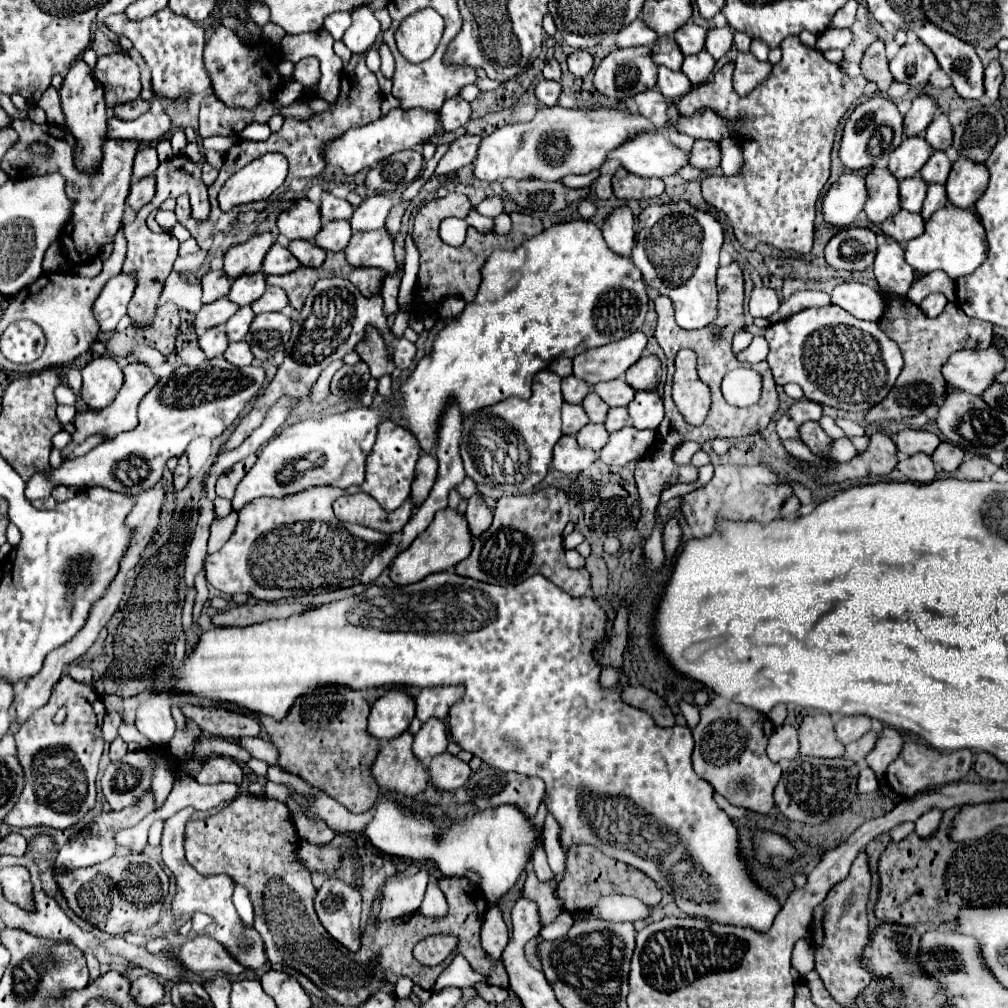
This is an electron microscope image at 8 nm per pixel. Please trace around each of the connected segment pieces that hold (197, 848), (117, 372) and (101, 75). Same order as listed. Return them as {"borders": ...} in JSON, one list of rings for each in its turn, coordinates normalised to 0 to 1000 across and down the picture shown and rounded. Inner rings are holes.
{"borders":[[[[248,788],[234,790],[232,796],[228,796],[212,810],[202,813],[188,813],[185,817],[183,831],[185,853],[192,863],[196,863],[200,869],[226,867],[234,877],[246,883],[252,897],[252,921],[262,933],[266,952],[280,956],[294,954],[292,960],[313,974],[335,996],[357,998],[377,980],[377,976],[385,974],[393,978],[397,970],[407,970],[411,976],[427,982],[446,952],[425,960],[415,956],[415,952],[409,948],[409,940],[421,929],[435,925],[448,925],[450,929],[456,929],[456,937],[450,946],[462,948],[470,962],[478,962],[486,976],[504,980],[504,966],[498,950],[486,950],[476,938],[476,919],[484,897],[476,881],[470,879],[464,871],[435,873],[435,879],[444,895],[444,907],[440,911],[423,911],[415,905],[409,905],[403,909],[377,913],[375,917],[379,899],[379,887],[375,887],[369,897],[365,923],[359,929],[359,938],[355,944],[347,944],[337,938],[323,923],[319,923],[319,917],[310,899],[313,881],[308,873],[306,861],[302,861],[294,849],[296,837],[298,831],[286,800],[270,792],[252,792]]],[[[97,353],[87,359],[81,365],[81,375],[81,397],[93,407],[107,403],[115,395],[123,379],[121,365],[109,353]]],[[[125,52],[99,56],[93,75],[101,81],[103,97],[109,107],[135,99],[139,93],[139,67]]]]}

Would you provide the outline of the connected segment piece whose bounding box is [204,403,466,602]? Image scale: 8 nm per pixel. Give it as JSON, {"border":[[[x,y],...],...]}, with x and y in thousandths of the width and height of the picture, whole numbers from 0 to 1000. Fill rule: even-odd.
{"border":[[[444,401],[434,429],[433,454],[437,464],[433,480],[421,504],[409,512],[399,528],[385,532],[369,524],[337,520],[329,508],[329,500],[340,491],[340,486],[329,482],[310,482],[284,494],[258,494],[236,508],[238,514],[228,536],[216,548],[204,552],[202,567],[206,579],[228,591],[248,589],[256,595],[274,597],[371,577],[387,556],[425,524],[431,510],[444,502],[444,488],[460,476],[462,468],[454,448],[456,429],[458,409],[453,401]],[[312,518],[325,520],[327,524],[310,524],[308,520]]]}

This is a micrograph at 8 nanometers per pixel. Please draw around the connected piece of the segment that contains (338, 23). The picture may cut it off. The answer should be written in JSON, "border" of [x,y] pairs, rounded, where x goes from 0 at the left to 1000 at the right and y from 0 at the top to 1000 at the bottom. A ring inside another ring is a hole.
{"border":[[[332,12],[322,18],[320,28],[331,36],[331,40],[339,40],[347,22],[349,22],[348,13]]]}

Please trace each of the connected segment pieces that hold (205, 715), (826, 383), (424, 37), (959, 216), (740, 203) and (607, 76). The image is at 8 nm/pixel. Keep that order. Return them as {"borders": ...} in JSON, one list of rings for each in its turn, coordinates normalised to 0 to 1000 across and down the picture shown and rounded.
{"borders":[[[[179,700],[185,712],[190,712],[200,724],[219,732],[256,730],[258,718],[252,710],[224,704],[220,700]]],[[[827,302],[815,306],[802,306],[780,317],[774,317],[760,325],[758,335],[764,341],[762,361],[768,371],[770,383],[788,379],[798,387],[798,393],[802,397],[825,405],[835,405],[841,409],[859,409],[867,401],[875,399],[879,391],[885,387],[895,367],[895,351],[891,341],[881,333],[877,333],[877,329],[873,329],[869,319],[849,317],[839,308]]],[[[417,10],[393,30],[393,44],[399,56],[411,63],[425,60],[438,36],[438,18],[431,10]]],[[[938,202],[931,210],[925,212],[925,216],[919,220],[919,230],[899,244],[899,260],[907,264],[907,268],[921,272],[927,268],[937,268],[946,278],[952,274],[962,272],[978,258],[978,232],[972,216],[962,206],[950,206],[944,202]]],[[[782,36],[776,42],[776,60],[766,67],[764,75],[756,79],[742,95],[732,95],[726,85],[728,63],[722,62],[700,81],[688,85],[679,97],[673,101],[673,111],[685,115],[695,106],[706,105],[706,109],[714,111],[722,117],[732,117],[732,141],[738,149],[738,169],[730,175],[716,173],[700,173],[696,177],[696,194],[704,204],[718,210],[728,226],[730,238],[748,248],[754,240],[766,242],[774,248],[784,248],[792,252],[800,252],[806,246],[808,236],[808,214],[810,200],[813,190],[823,175],[823,153],[829,135],[829,127],[839,115],[839,109],[849,103],[849,99],[857,93],[859,77],[843,77],[837,75],[831,63],[821,62],[815,52],[802,48],[794,42],[792,36]]],[[[643,46],[611,48],[593,65],[593,69],[589,73],[589,85],[603,97],[623,99],[623,97],[631,95],[631,91],[639,91],[639,89],[651,85],[651,71],[653,71],[653,63],[647,60],[647,50]]]]}

